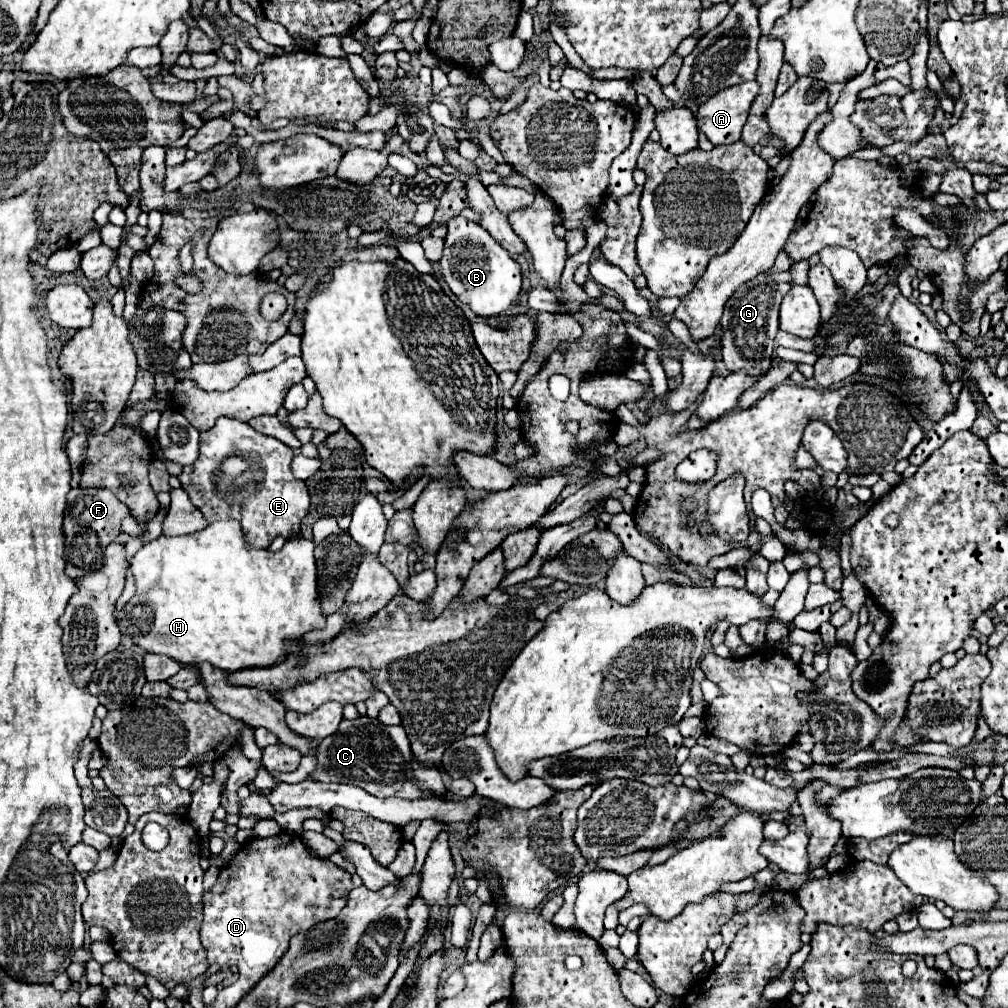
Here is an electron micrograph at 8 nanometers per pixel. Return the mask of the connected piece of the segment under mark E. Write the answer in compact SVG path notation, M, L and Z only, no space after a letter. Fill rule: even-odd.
M222 416L210 430L200 434L200 458L194 464L184 466L178 478L192 504L204 514L208 524L230 518L240 520L246 540L254 548L268 548L276 536L282 536L286 540L296 538L300 532L300 522L310 508L306 484L302 480L296 480L290 472L292 456L292 450L280 440L258 434L254 428L240 420ZM228 456L240 456L248 462L254 462L256 458L256 464L260 466L260 480L250 482L248 486L236 486L230 482L230 478L220 470L222 462Z

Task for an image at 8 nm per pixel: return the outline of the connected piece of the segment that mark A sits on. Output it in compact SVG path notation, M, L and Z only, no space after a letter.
M744 82L734 88L726 88L716 96L700 104L698 128L708 136L714 146L732 144L740 140L748 110L758 96L760 86L756 82Z

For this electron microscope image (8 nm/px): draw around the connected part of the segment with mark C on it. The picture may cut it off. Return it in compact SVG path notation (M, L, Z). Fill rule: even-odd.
M360 716L356 720L342 720L338 732L324 738L318 750L316 772L310 776L320 782L342 782L358 786L378 798L430 798L436 796L432 790L422 790L416 784L412 772L412 748L402 726L384 726L378 720Z

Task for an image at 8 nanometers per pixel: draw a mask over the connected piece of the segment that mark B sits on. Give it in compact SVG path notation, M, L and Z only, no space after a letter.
M464 216L448 220L444 254L438 264L450 290L480 318L494 318L504 314L520 294L520 264L480 224L470 222Z

